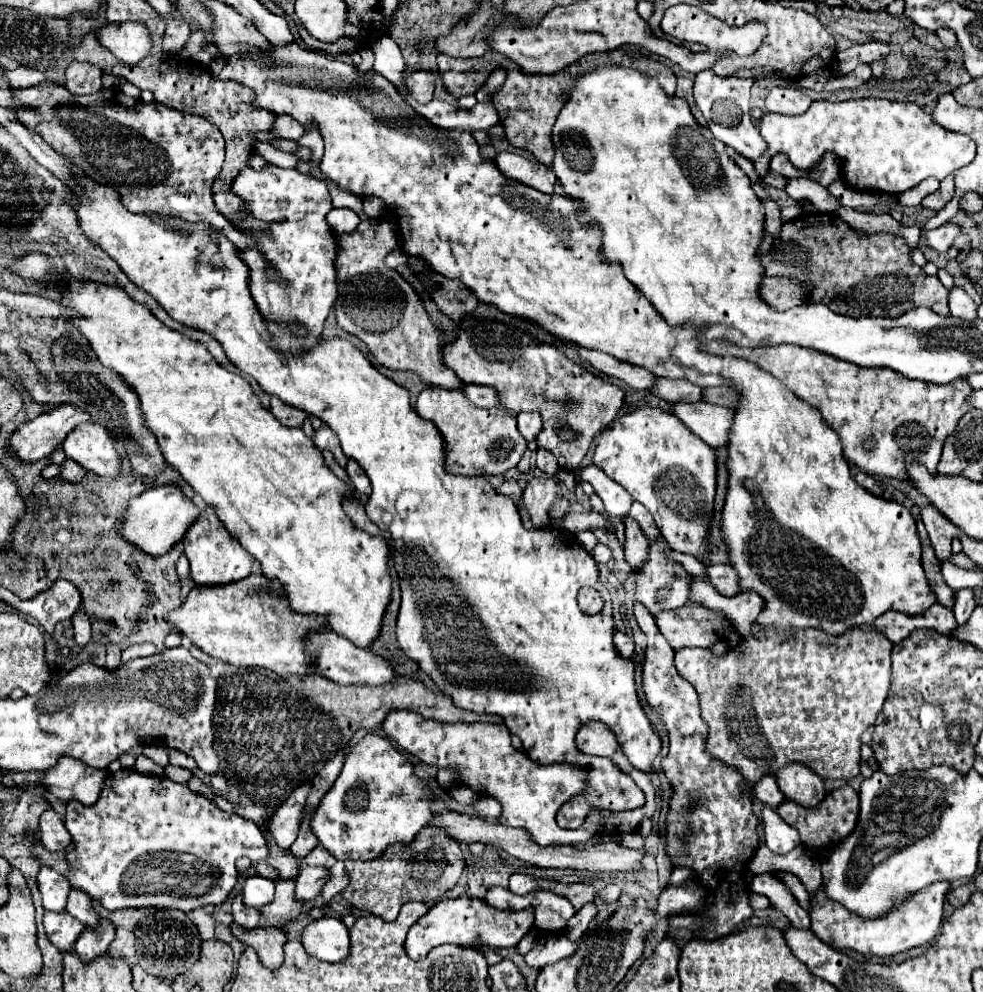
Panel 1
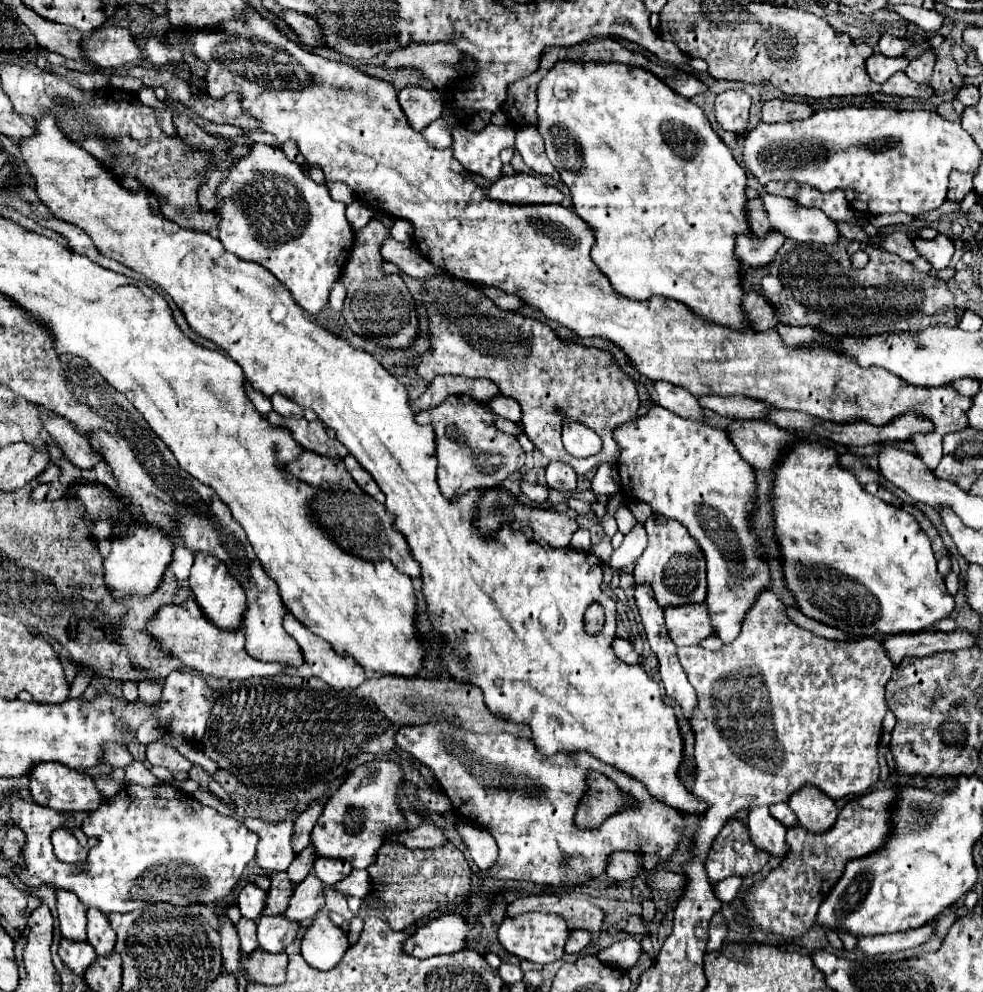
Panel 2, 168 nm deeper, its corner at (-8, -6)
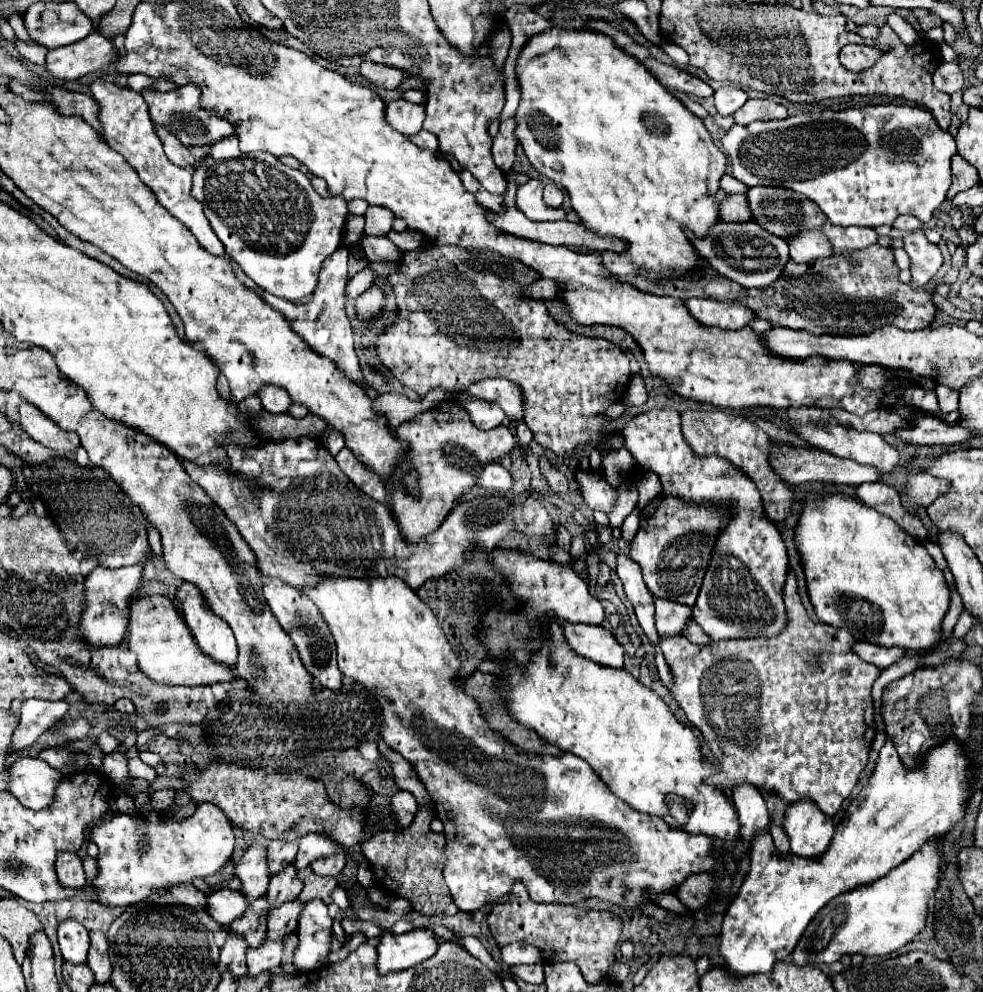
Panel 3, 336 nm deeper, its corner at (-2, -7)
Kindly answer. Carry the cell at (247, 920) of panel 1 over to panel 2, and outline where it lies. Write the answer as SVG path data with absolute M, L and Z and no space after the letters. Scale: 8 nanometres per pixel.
M240 919L238 925L236 925L236 931L238 931L238 937L242 941L242 951L250 953L258 947L258 939L256 939L256 921L250 921L250 919Z

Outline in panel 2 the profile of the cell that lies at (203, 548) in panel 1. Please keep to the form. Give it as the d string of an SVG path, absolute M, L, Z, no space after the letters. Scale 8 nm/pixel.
M196 551L188 581L190 581L190 589L194 591L198 605L202 607L202 611L214 625L218 625L220 629L226 629L226 631L232 631L240 625L244 607L246 607L246 593L242 591L242 585L238 585L238 581L226 571L226 567L222 567L222 563L218 563L218 559L214 559L214 555Z

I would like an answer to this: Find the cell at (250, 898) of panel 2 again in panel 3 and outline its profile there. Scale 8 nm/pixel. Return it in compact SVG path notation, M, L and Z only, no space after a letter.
M218 890L206 896L206 904L204 904L204 912L216 920L220 926L230 926L236 918L242 916L242 912L246 910L246 900L240 892L236 890Z

